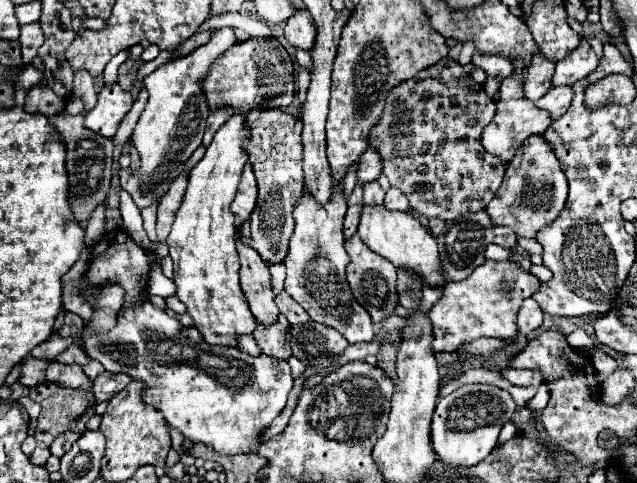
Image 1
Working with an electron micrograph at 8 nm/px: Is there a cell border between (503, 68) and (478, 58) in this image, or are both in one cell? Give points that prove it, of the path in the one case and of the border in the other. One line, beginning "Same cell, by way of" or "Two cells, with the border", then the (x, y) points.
Same cell, by way of (490, 64)

